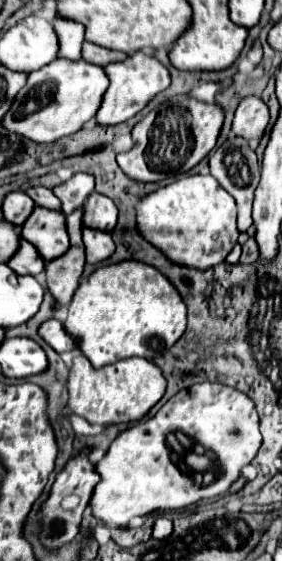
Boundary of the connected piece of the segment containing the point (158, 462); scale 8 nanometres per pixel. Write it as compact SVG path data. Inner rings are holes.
M195 383L171 397L153 419L135 423L111 443L105 457L95 465L101 481L89 501L91 515L109 527L125 527L137 515L147 515L157 509L177 511L201 499L217 497L239 477L241 467L253 461L259 447L259 417L253 401L245 393L221 383Z

